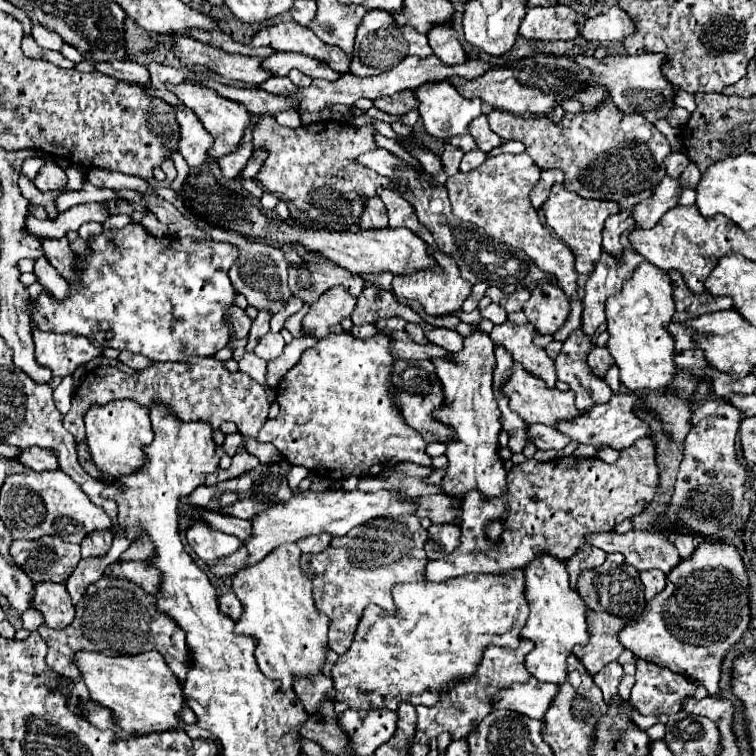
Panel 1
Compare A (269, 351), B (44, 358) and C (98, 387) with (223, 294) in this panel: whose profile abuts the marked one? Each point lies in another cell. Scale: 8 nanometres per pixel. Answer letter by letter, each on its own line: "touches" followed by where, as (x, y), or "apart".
A: apart
B: touches (70, 332)
C: touches (182, 360)

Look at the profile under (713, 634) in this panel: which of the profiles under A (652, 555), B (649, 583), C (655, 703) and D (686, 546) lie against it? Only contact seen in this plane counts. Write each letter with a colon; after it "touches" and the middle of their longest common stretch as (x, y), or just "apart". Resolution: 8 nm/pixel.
A: touches (675, 566)
B: touches (661, 590)
C: touches (669, 670)
D: touches (692, 552)

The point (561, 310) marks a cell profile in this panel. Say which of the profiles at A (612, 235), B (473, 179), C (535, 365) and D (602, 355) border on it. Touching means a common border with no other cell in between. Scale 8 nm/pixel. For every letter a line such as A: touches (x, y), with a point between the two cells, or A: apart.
A: apart
B: touches (562, 291)
C: touches (532, 325)
D: apart

